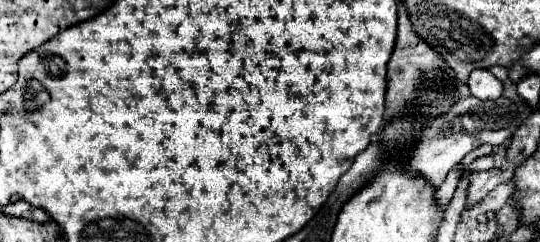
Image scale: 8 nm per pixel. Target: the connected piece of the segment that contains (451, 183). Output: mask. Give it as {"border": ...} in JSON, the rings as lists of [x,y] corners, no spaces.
{"border":[[[458,165],[448,173],[448,177],[446,177],[446,181],[438,187],[438,191],[436,191],[436,199],[438,199],[438,203],[440,205],[448,205],[448,201],[452,199],[452,195],[454,195],[454,191],[456,191],[456,187],[458,187],[458,179],[460,179],[460,169],[458,169]]]}

